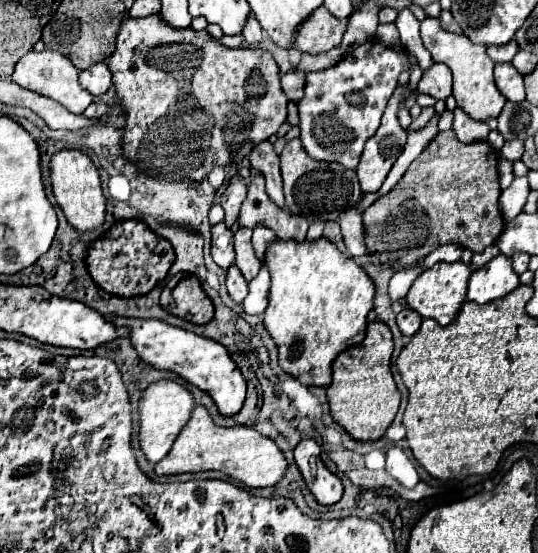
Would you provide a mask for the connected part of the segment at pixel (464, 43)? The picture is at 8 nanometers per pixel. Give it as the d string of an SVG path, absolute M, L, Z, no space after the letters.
M426 18L420 22L420 34L424 40L426 50L432 54L434 62L442 62L452 70L454 76L454 98L458 106L474 120L486 120L490 116L498 116L506 98L500 94L500 90L494 84L492 68L494 62L486 54L486 46L474 44L470 38L462 34L452 34L442 28L438 18Z

